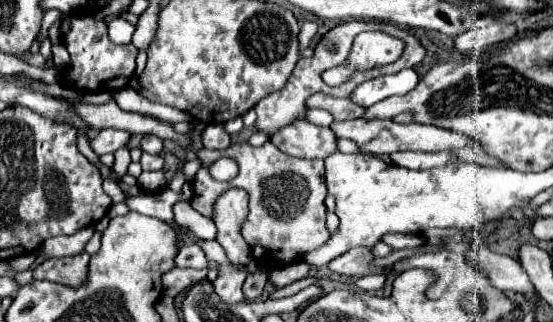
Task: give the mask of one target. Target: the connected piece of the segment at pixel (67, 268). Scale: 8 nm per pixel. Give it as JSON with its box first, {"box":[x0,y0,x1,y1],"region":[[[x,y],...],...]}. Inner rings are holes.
{"box":[33,255,89,287],"region":[[[89,255],[77,259],[47,259],[39,267],[35,267],[33,277],[45,279],[53,283],[61,283],[67,287],[81,287],[87,283],[87,265]]]}

